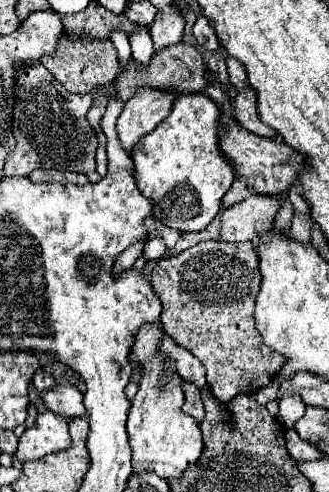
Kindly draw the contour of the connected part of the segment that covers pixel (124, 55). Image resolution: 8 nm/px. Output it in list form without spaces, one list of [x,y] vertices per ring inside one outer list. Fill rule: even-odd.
[[[119,30],[112,31],[110,36],[110,40],[117,50],[118,63],[120,65],[128,65],[128,61],[130,61],[130,43],[128,43],[128,37],[124,33],[120,33]]]

